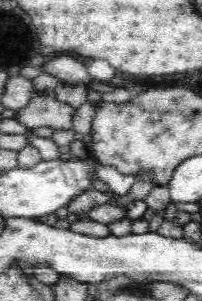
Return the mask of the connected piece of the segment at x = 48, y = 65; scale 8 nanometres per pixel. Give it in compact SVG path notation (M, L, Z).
M54 53L48 55L46 62L37 66L43 73L56 76L64 81L86 81L90 84L90 76L84 63L79 62L68 53Z

